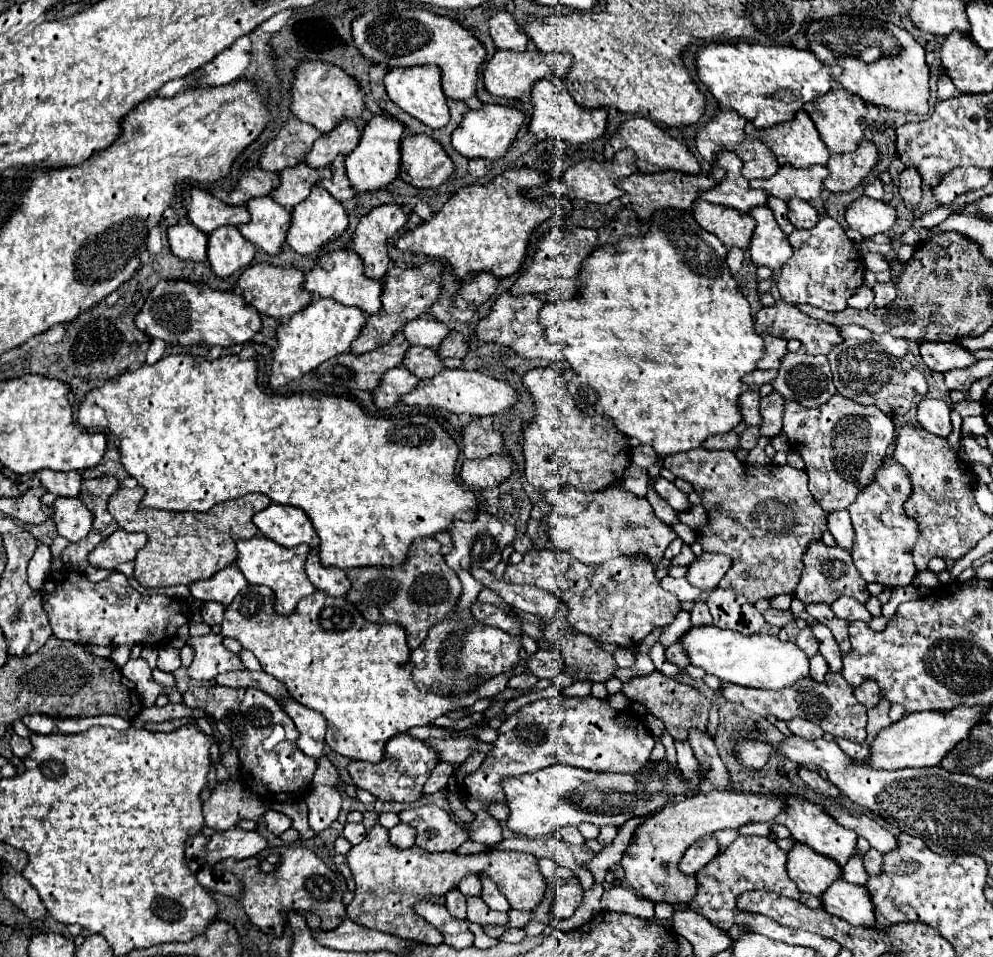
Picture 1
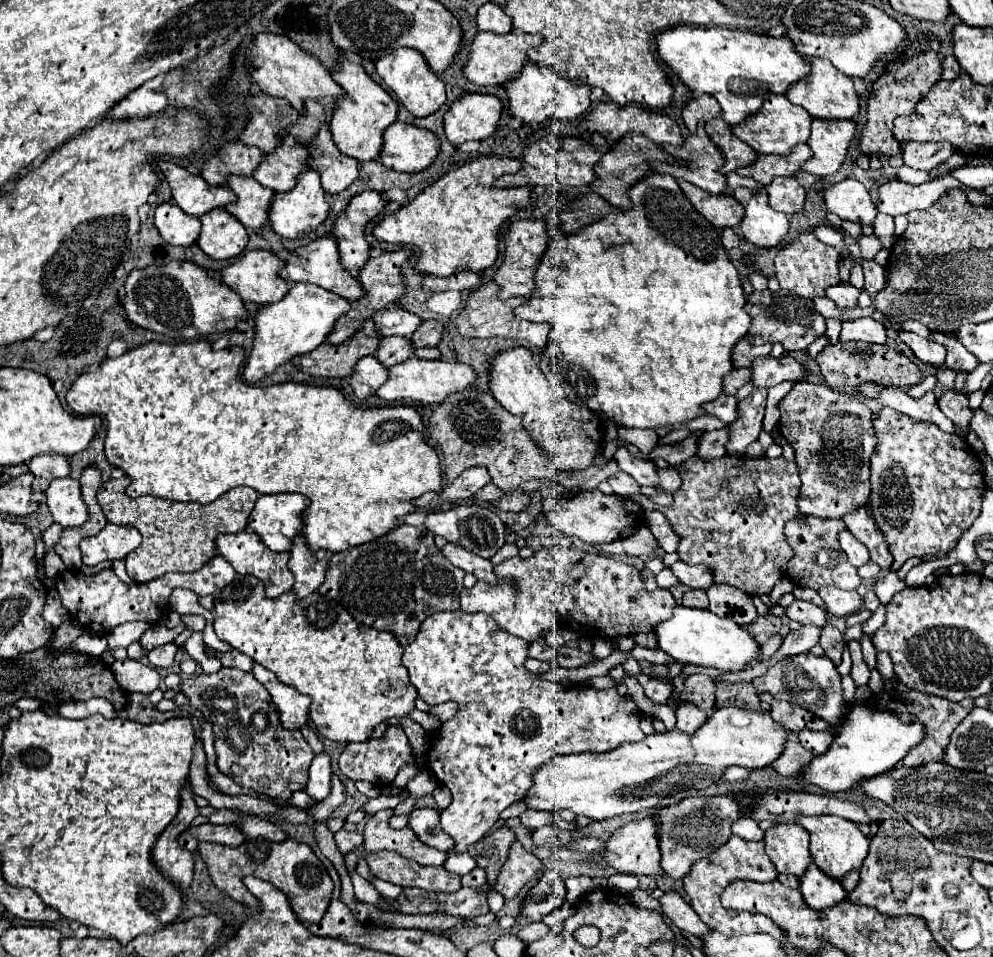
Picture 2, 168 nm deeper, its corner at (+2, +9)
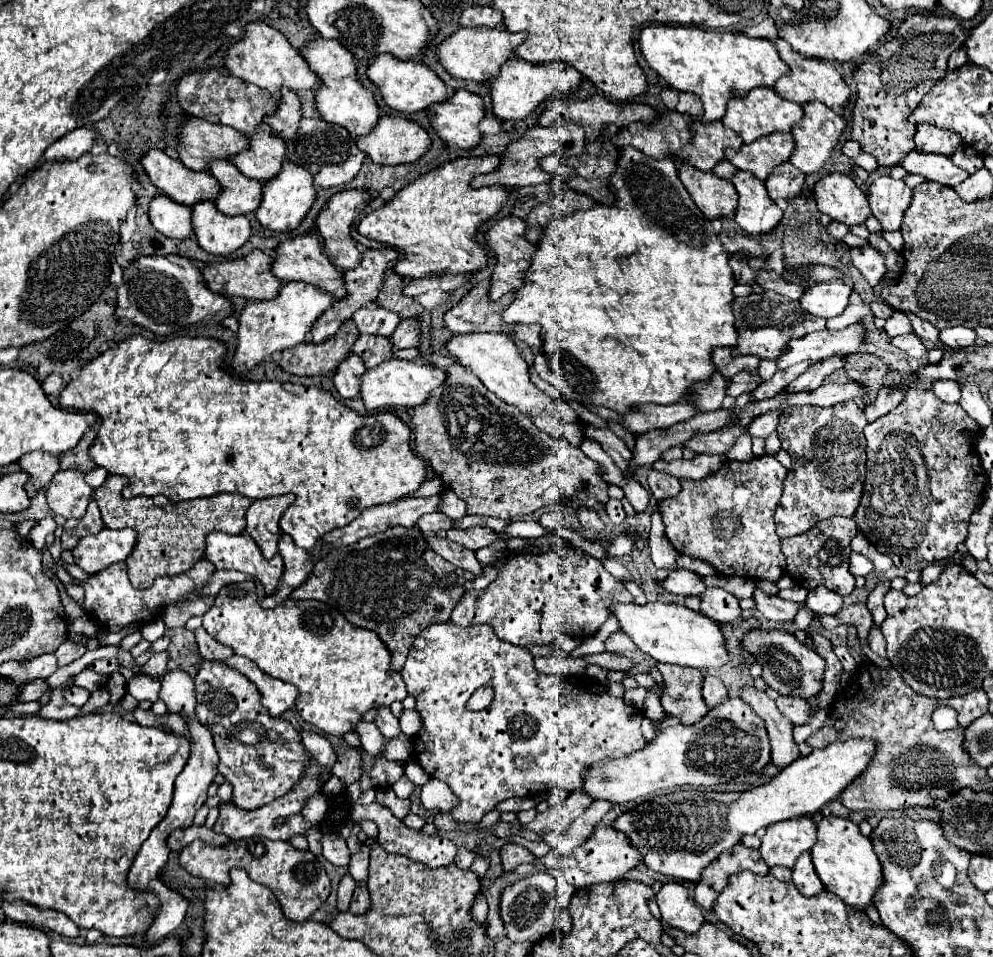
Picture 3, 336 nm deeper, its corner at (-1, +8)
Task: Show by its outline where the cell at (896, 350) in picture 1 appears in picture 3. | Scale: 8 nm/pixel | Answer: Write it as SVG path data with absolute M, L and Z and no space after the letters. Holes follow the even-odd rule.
M851 324L843 330L821 330L813 334L805 334L805 338L797 338L789 342L787 350L775 360L777 370L783 372L793 364L803 360L823 360L831 354L853 354L863 346L865 328L861 324Z

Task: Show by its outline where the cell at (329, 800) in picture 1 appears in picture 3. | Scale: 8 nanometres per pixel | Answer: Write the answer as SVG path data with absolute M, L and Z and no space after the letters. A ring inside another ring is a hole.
M301 730L299 732L301 736L301 744L305 746L305 750L309 754L313 754L313 758L321 764L321 766L333 766L335 764L335 758L337 754L333 752L333 746L317 732L311 732L311 730Z

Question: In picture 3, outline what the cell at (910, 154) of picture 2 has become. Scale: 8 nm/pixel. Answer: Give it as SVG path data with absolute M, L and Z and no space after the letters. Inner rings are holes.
M925 122L917 126L915 148L919 152L937 152L951 156L961 144L963 144L961 136L953 130L941 130L939 126L933 126L933 122Z

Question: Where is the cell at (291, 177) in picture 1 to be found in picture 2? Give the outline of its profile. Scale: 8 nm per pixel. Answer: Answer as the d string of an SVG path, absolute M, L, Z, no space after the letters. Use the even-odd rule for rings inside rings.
M282 137L282 145L266 155L262 165L254 171L254 179L258 179L264 187L274 189L276 193L286 193L298 183L300 173L306 171L310 161L310 153L304 145L294 141L294 137Z

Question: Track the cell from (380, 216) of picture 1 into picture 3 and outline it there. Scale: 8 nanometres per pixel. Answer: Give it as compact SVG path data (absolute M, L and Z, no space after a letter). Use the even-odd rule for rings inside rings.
M343 190L343 192L333 194L315 218L315 228L319 236L323 236L323 242L325 242L325 254L337 268L341 266L341 270L351 270L361 262L361 252L357 250L357 244L351 238L351 222L357 216L357 212L369 204L369 200L371 196L365 190Z

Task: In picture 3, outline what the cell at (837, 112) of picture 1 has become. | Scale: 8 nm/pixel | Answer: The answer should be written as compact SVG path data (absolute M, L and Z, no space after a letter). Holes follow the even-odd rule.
M769 38L769 42L775 42L777 46L777 52L781 54L781 60L789 66L789 74L781 76L775 84L773 84L773 90L785 98L785 100L791 100L791 102L797 102L797 104L807 104L807 102L813 102L813 100L819 100L823 102L825 106L837 110L837 108L843 108L847 102L849 102L849 86L843 82L841 74L833 68L831 62L825 62L825 60L819 60L819 58L805 58L801 54L797 54L783 38Z

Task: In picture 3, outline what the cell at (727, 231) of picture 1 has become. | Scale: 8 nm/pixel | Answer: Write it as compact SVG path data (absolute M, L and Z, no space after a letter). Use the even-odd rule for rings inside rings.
M691 164L679 166L679 178L707 218L733 216L737 208L737 192L729 180L719 178L713 172L697 170Z

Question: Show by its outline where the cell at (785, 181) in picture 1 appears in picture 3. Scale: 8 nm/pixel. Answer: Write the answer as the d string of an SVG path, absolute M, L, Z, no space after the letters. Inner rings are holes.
M769 134L757 142L743 144L739 150L727 150L725 158L739 170L749 170L765 180L777 164L789 160L793 148L795 142L791 134Z

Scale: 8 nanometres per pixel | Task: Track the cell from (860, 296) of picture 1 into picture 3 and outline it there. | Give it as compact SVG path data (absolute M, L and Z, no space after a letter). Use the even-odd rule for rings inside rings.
M827 280L805 288L799 304L805 312L821 318L839 316L849 302L851 286L841 280Z

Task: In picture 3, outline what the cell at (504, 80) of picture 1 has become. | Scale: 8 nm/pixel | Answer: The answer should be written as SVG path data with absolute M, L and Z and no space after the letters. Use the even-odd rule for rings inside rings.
M459 28L449 38L445 38L441 44L437 44L437 58L441 66L455 78L463 80L475 80L481 84L489 84L491 78L499 74L501 64L505 64L513 50L525 40L527 36L523 32L507 32L501 28Z

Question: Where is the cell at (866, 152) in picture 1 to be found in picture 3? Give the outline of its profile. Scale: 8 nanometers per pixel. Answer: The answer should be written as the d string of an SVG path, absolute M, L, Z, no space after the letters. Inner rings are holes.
M807 102L803 114L805 118L791 130L795 140L791 164L801 172L811 174L821 170L841 132L847 128L847 122L821 102Z

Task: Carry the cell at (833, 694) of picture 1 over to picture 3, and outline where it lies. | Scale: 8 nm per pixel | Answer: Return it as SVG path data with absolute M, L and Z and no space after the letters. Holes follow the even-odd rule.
M781 628L749 630L741 640L741 650L757 658L757 662L763 666L761 678L767 682L767 686L775 688L781 696L811 698L821 692L825 660L813 650L809 650L807 644L801 644L791 632L781 630Z

